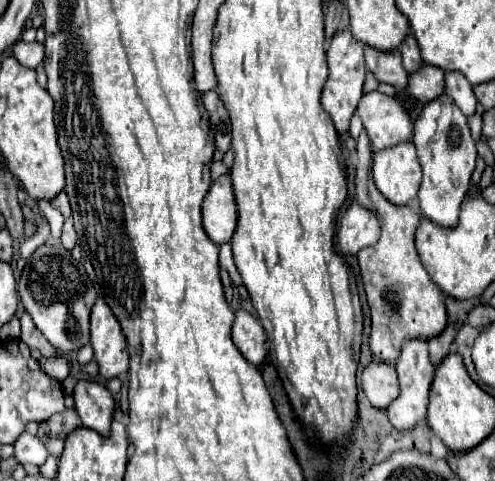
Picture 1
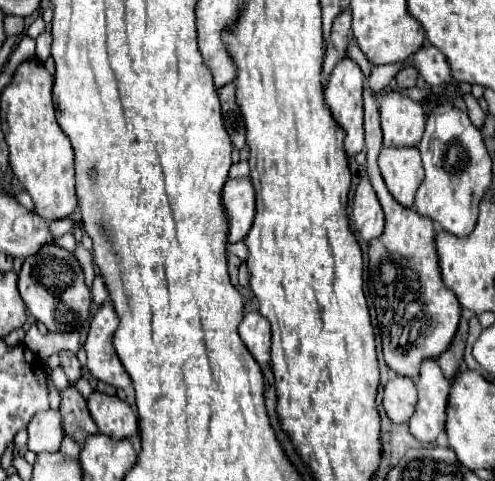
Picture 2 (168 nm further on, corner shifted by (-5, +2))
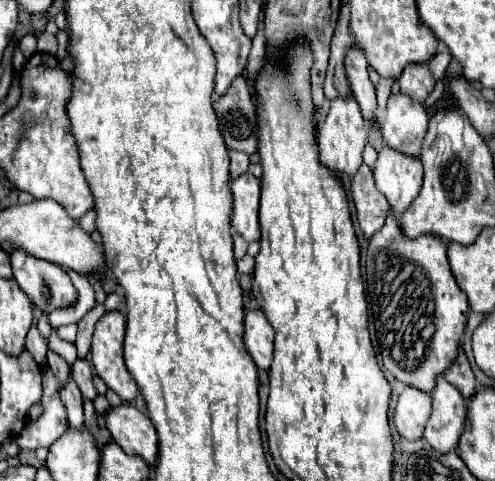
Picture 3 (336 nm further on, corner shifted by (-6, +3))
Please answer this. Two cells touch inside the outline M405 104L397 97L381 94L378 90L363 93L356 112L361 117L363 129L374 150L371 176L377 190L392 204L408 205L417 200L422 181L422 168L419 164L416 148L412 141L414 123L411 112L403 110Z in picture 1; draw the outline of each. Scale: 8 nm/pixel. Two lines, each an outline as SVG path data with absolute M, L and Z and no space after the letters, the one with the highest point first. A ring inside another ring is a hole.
M378 90L363 93L356 112L361 117L371 149L384 150L412 139L414 123L411 112L405 112L403 106L405 104L397 97L381 94Z
M412 139L376 150L372 156L372 180L392 204L408 205L417 200L422 168Z

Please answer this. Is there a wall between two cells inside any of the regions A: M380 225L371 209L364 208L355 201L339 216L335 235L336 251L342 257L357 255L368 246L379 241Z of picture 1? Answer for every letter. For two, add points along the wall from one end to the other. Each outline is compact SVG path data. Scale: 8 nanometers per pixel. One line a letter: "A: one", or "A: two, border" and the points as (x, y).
A: one

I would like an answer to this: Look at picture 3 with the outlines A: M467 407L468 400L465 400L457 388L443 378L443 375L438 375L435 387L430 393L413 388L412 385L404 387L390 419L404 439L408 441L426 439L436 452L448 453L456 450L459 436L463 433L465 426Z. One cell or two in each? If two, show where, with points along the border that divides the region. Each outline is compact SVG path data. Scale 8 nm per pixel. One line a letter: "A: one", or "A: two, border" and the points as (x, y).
A: two, border (430, 393), (431, 410), (422, 431), (422, 438)

